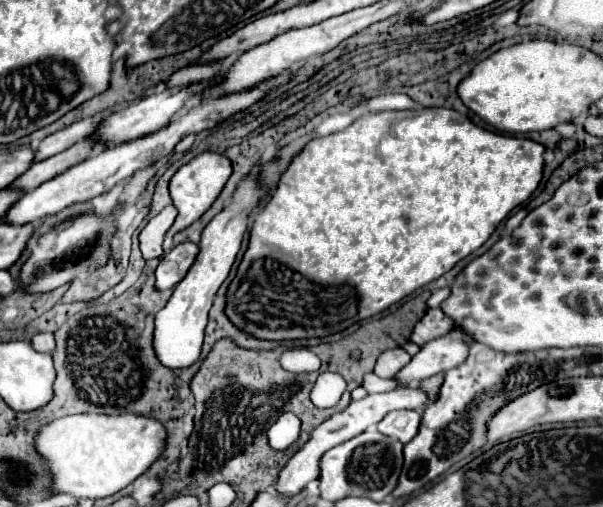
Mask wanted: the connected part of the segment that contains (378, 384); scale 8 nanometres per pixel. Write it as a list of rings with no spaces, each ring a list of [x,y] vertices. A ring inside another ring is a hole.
[[[366,374],[362,386],[368,390],[368,394],[372,394],[372,392],[388,392],[388,390],[392,390],[392,388],[394,388],[394,390],[398,388],[396,382],[392,382],[392,380],[384,380],[384,378],[378,378],[376,374]]]

